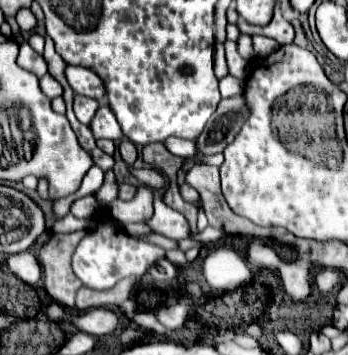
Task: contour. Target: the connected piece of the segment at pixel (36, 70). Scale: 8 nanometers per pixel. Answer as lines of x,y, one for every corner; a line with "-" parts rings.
26,42
20,46
18,64
20,64
20,66
26,66
26,68
28,68
32,74
36,74
38,78
40,78
42,74
46,74
46,62
44,62
44,58
38,56
38,54
30,48
30,44
26,44

